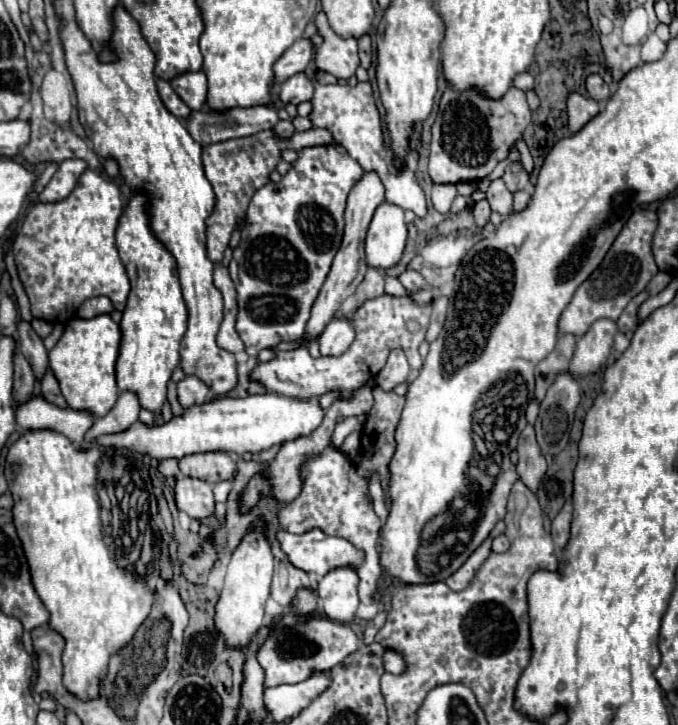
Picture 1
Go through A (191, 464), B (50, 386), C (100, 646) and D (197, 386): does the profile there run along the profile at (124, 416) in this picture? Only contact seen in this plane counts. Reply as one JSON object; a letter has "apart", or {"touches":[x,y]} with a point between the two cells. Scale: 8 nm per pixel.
{"A":"apart","B":"apart","C":{"touches":[86,447]},"D":"apart"}

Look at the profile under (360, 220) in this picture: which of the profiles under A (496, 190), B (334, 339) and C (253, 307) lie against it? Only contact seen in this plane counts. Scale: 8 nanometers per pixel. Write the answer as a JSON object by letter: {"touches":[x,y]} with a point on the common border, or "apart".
{"A":"apart","B":{"touches":[324,328]},"C":{"touches":[334,255]}}

